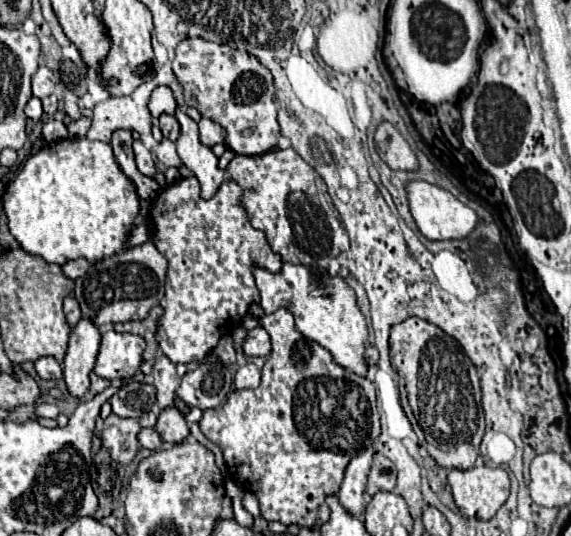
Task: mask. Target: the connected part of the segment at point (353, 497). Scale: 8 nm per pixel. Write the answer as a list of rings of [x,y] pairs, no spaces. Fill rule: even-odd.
[[[366,448],[362,454],[358,454],[350,460],[350,464],[346,466],[346,472],[344,472],[344,482],[340,486],[338,498],[340,498],[342,506],[346,506],[346,510],[350,510],[350,514],[354,514],[354,516],[362,514],[364,506],[366,506],[366,502],[362,500],[362,494],[366,490],[366,476],[370,472],[372,456],[374,456],[374,450]]]

